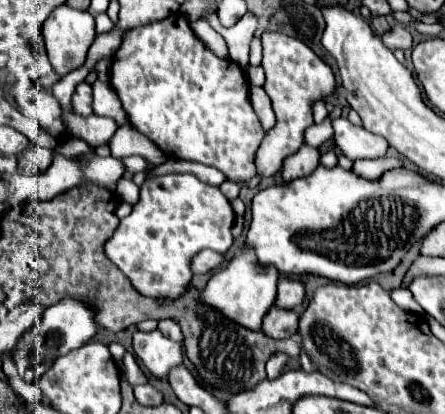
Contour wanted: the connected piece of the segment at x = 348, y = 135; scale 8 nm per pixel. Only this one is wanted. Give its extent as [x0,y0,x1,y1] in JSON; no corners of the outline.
[332,117,388,159]

